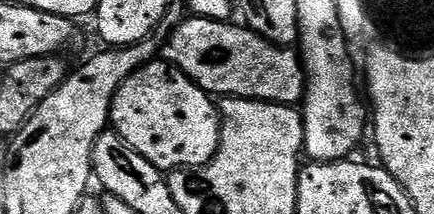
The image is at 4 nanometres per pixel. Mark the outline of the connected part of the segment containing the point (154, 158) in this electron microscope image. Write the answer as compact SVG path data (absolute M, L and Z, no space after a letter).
M155 62L146 64L138 72L133 72L118 88L114 101L110 103L110 124L113 131L136 154L148 158L152 166L161 168L163 173L169 174L176 168L199 168L209 162L218 149L220 142L219 105L212 99L211 93L205 92L194 80L186 77L179 68L169 62Z

